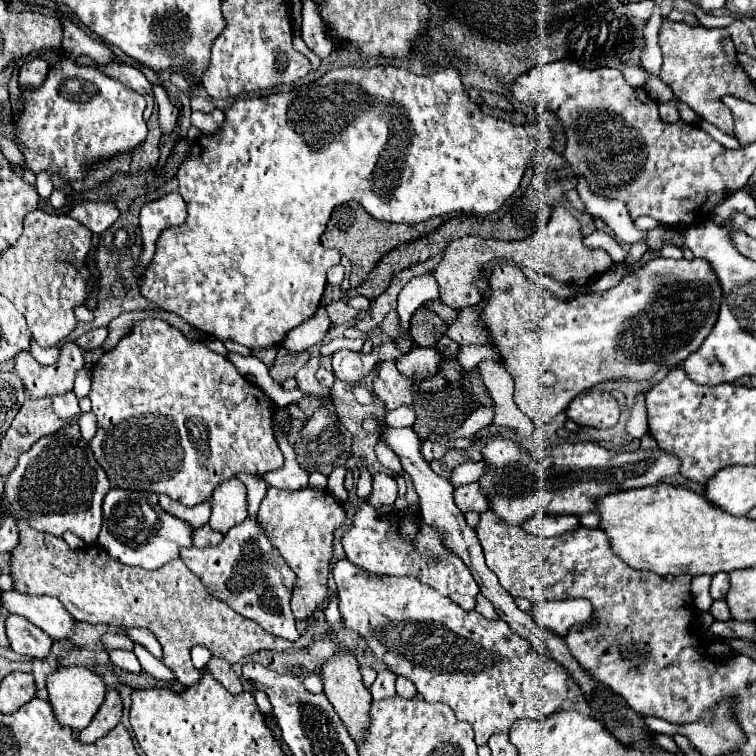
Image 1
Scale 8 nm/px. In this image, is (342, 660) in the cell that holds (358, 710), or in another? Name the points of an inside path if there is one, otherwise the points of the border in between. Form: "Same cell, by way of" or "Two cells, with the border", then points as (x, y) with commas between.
Same cell, by way of (346, 685)

